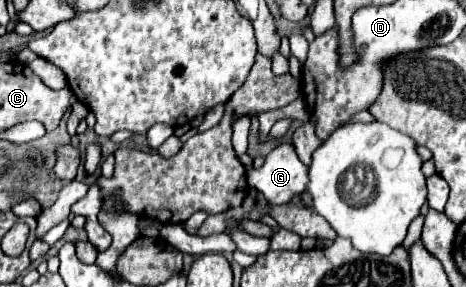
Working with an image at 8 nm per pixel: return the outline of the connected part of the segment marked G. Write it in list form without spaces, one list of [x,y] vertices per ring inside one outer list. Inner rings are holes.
[[[288,142],[278,144],[264,158],[258,170],[248,172],[248,184],[262,192],[270,204],[286,204],[292,196],[302,194],[308,182],[308,166],[298,158],[296,148]]]

